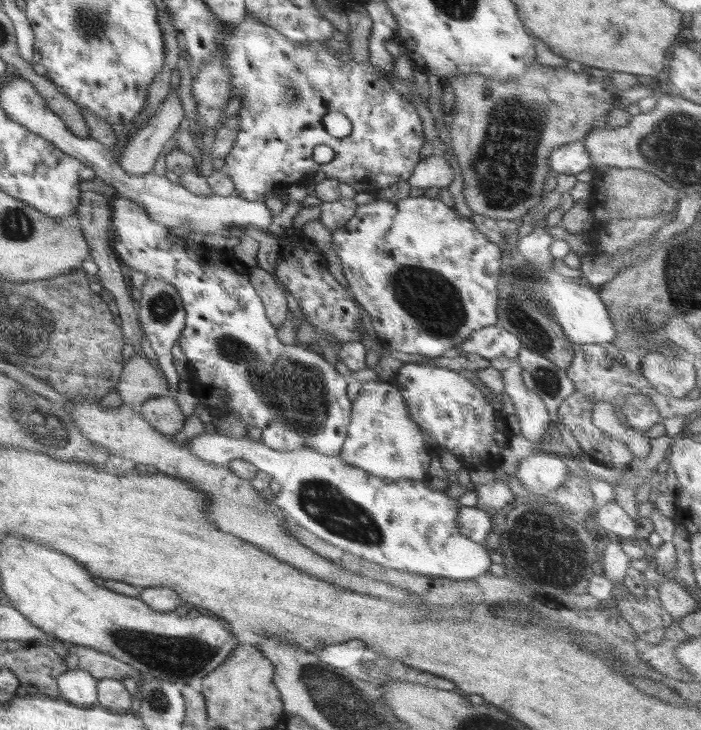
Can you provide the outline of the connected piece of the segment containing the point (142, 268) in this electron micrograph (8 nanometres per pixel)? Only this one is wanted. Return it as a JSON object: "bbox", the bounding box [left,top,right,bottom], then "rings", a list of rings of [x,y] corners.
{"bbox":[110,196,353,456],"rings":[[[118,196],[116,200],[114,200],[113,207],[112,222],[110,225],[110,241],[119,260],[125,262],[134,271],[138,270],[138,272],[144,272],[150,279],[166,279],[166,281],[170,281],[170,283],[176,287],[177,294],[179,294],[182,299],[186,322],[185,328],[181,333],[180,347],[182,347],[182,353],[184,353],[184,356],[188,359],[190,369],[190,379],[188,383],[191,386],[194,396],[198,398],[200,403],[208,407],[211,416],[238,415],[238,417],[244,421],[246,428],[247,426],[253,425],[262,430],[260,442],[264,443],[266,447],[278,450],[279,452],[293,452],[300,448],[312,448],[327,456],[339,454],[346,440],[348,424],[350,424],[351,420],[351,408],[353,403],[348,399],[347,394],[349,379],[339,374],[334,368],[334,365],[326,362],[322,356],[321,350],[317,346],[298,346],[297,342],[289,346],[281,344],[281,341],[277,338],[276,328],[268,321],[261,298],[250,282],[250,268],[237,260],[234,254],[233,258],[231,258],[229,250],[226,257],[219,252],[208,251],[206,245],[198,246],[196,242],[192,241],[190,235],[186,237],[172,234],[170,227],[166,226],[166,224],[162,224],[162,222],[158,222],[158,220],[152,220],[140,204],[136,204],[136,202],[132,202],[132,200],[124,198],[124,196]]]}

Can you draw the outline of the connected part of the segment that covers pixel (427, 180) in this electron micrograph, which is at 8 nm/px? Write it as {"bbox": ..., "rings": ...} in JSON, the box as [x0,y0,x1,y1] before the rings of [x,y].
{"bbox":[408,153,454,188],"rings":[[[438,153],[427,156],[415,166],[408,180],[414,188],[447,188],[454,179],[454,170],[450,163]]]}

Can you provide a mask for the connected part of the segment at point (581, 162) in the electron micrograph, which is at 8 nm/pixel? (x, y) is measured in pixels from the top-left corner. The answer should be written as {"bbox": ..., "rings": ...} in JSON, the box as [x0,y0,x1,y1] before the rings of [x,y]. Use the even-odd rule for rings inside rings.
{"bbox":[548,141,593,174],"rings":[[[576,141],[556,148],[548,159],[552,172],[557,174],[578,174],[593,165],[584,141]]]}

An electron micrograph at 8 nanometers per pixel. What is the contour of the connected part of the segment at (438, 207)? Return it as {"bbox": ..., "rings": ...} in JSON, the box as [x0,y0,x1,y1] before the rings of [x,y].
{"bbox":[332,196,502,357],"rings":[[[409,196],[402,200],[378,200],[365,205],[357,205],[356,212],[346,224],[332,232],[332,244],[336,254],[342,261],[343,274],[349,284],[350,290],[364,310],[368,312],[372,326],[380,343],[384,347],[393,349],[406,355],[422,355],[442,357],[451,354],[456,347],[460,347],[470,335],[486,326],[497,325],[496,305],[498,305],[498,279],[502,270],[502,250],[499,245],[492,243],[479,231],[470,218],[461,217],[457,211],[442,203],[440,199],[430,196]]]}

